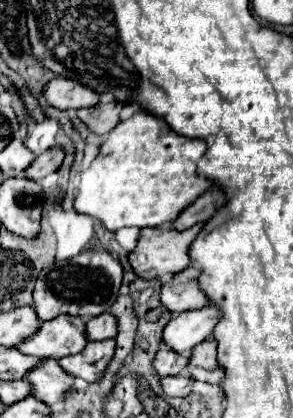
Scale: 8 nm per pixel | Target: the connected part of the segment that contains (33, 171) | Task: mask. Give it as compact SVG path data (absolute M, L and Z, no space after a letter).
M52 147L48 151L44 151L42 155L36 157L36 161L30 165L30 169L26 171L26 177L32 181L40 181L44 179L48 173L56 171L62 165L64 159L64 149L60 147Z

